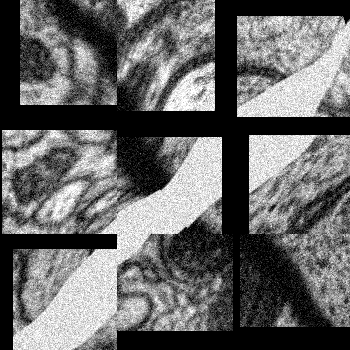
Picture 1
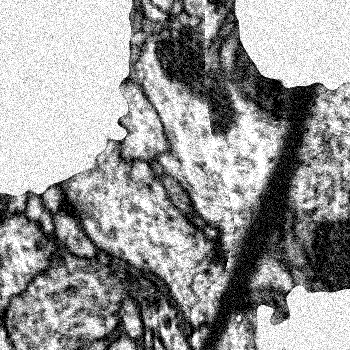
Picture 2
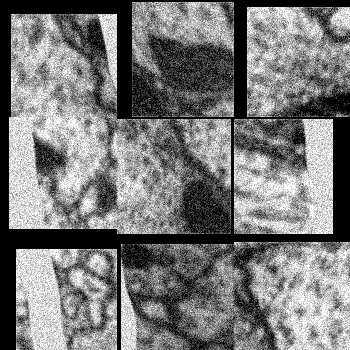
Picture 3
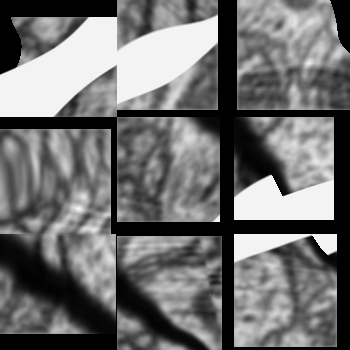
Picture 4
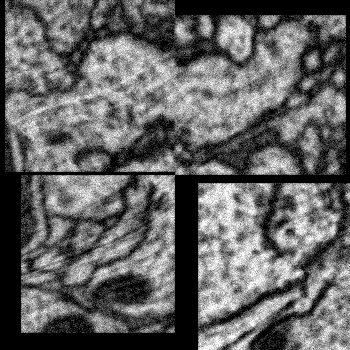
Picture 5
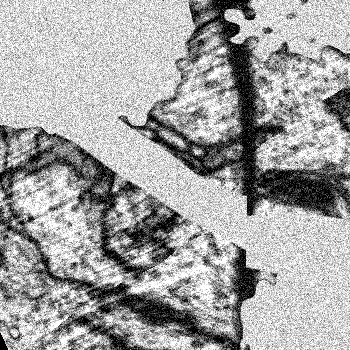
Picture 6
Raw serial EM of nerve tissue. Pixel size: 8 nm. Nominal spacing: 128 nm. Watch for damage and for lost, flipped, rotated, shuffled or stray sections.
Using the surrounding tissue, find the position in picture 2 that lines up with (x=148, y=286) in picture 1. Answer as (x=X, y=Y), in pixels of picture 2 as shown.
(x=158, y=21)

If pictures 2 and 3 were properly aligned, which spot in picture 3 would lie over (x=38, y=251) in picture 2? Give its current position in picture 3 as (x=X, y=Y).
(x=204, y=304)

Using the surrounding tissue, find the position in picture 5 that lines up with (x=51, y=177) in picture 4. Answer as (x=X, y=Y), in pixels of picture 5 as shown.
(x=78, y=236)

